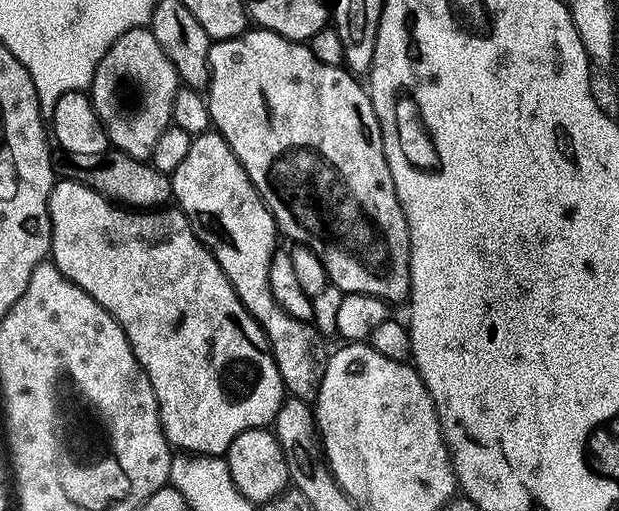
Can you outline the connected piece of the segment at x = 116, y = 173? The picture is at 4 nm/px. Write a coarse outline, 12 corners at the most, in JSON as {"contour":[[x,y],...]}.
{"contour":[[110,150],[76,157],[68,175],[129,210],[153,210],[171,180]]}

